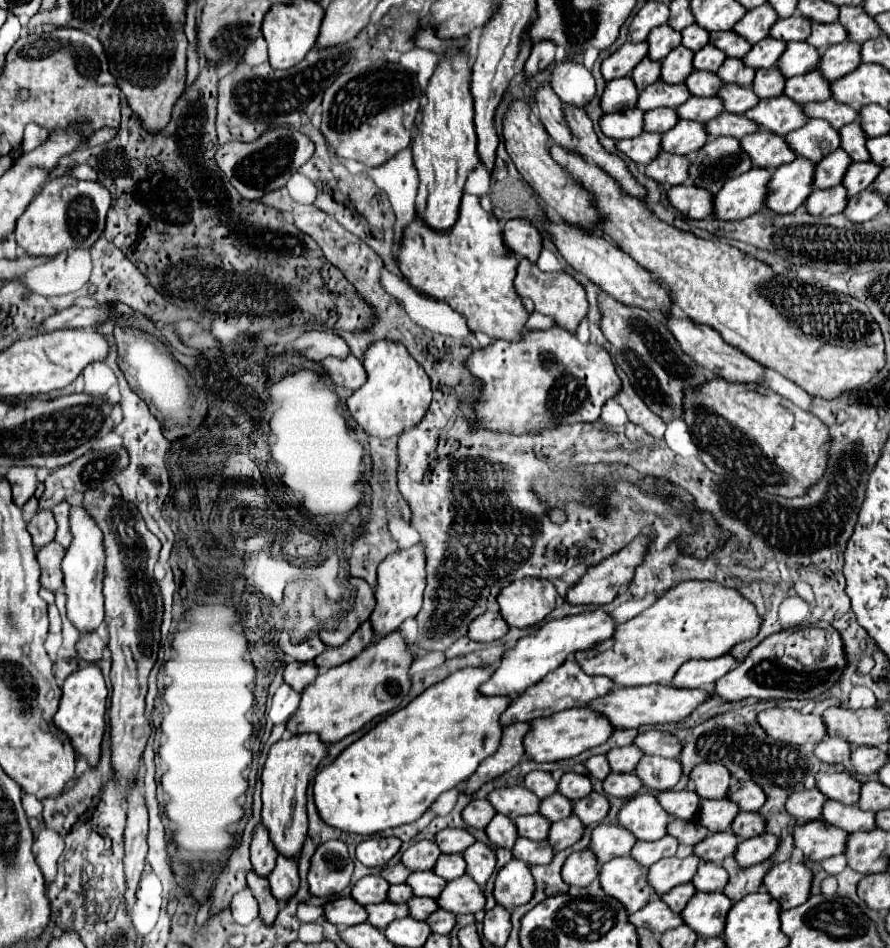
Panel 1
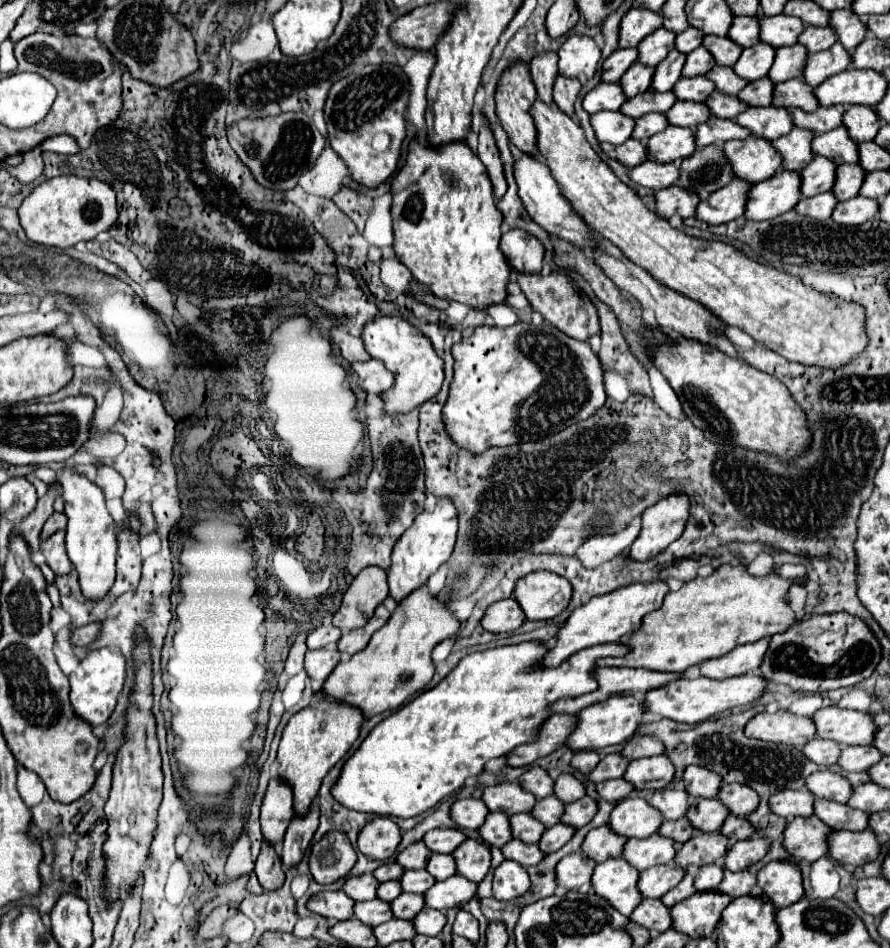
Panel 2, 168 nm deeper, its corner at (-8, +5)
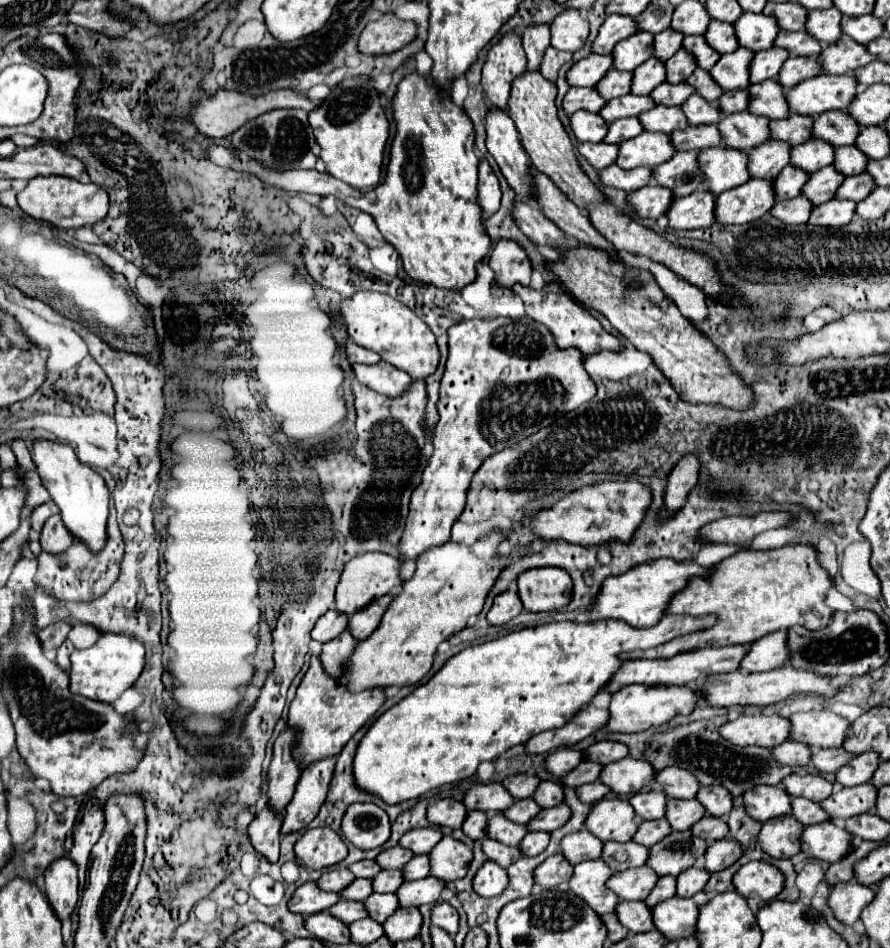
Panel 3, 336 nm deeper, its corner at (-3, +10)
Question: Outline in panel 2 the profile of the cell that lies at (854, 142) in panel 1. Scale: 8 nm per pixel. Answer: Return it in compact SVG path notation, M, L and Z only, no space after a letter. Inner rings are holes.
M836 128L824 136L812 140L812 152L816 156L826 156L836 164L856 164L858 162L858 144L848 138L846 128Z

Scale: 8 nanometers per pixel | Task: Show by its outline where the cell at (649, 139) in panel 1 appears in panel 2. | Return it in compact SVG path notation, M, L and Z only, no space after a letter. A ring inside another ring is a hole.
M634 138L626 140L626 142L620 144L620 146L600 144L600 148L602 148L602 152L604 152L608 158L624 164L626 168L634 168L634 166L638 166L642 160L646 160L646 146L644 146L642 142L638 142L638 140L634 140Z

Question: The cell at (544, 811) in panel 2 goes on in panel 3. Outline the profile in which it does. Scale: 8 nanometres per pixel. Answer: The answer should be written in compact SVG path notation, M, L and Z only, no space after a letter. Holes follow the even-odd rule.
M533 797L529 799L521 799L521 801L515 801L513 807L509 807L505 813L505 817L509 817L511 821L515 823L523 823L527 825L531 819L535 819L543 809L537 805L537 801Z

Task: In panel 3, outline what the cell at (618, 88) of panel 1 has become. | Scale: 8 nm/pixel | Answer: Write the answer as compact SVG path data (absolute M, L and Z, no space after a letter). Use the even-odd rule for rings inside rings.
M571 87L563 99L563 109L567 115L573 115L579 109L599 113L605 107L605 99L595 87Z

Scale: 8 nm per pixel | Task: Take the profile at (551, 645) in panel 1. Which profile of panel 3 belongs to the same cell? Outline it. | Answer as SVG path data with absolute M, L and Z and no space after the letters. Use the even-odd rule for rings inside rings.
M657 559L653 563L643 563L641 567L633 567L633 571L627 571L619 577L605 579L601 591L597 593L593 605L591 605L591 621L603 621L603 619L617 619L625 621L631 627L653 627L663 617L663 609L679 591L685 587L689 577L693 575L709 575L709 569L699 567L695 561L671 561L671 559Z

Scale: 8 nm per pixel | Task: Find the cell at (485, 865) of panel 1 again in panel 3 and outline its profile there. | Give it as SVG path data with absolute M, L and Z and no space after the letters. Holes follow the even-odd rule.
M443 837L433 847L429 857L431 857L431 867L433 867L431 875L443 881L455 881L467 875L467 867L473 861L473 851L465 843L453 837Z

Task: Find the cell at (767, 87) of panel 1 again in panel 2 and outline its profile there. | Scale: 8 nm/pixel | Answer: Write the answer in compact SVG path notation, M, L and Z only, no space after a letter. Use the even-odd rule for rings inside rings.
M764 76L762 80L754 80L754 82L746 84L742 88L742 92L738 92L738 98L742 102L746 102L748 106L770 106L772 90L774 90L774 84L770 82L768 76Z

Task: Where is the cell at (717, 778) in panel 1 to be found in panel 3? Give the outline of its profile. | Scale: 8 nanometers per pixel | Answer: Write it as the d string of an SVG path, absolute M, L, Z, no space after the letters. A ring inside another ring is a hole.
M675 765L659 771L655 775L655 781L663 787L667 797L675 797L675 799L693 799L699 791L697 779L689 771Z

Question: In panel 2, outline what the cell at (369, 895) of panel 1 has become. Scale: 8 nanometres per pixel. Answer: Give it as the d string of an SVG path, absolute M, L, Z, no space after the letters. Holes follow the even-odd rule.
M362 874L362 876L354 876L354 878L348 878L344 882L344 892L356 900L356 902L362 902L362 900L374 900L376 898L376 888L378 888L378 880L374 880L372 874Z

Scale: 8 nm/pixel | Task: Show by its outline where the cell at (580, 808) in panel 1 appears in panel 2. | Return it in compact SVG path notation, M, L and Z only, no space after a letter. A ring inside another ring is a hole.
M584 796L582 800L576 800L572 804L566 806L564 814L562 814L562 824L568 824L572 828L582 828L584 824L588 824L592 820L592 816L596 814L596 802L588 796Z

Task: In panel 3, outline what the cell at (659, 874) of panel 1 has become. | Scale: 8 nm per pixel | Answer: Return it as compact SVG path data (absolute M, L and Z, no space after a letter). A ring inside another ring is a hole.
M633 867L627 871L613 873L607 887L625 901L643 901L657 885L659 875L651 867Z

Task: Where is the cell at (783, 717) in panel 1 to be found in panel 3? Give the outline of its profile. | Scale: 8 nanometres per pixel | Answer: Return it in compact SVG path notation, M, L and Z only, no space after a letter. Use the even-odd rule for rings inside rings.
M777 713L773 715L741 715L731 723L725 723L721 735L737 745L761 745L777 747L783 741L791 739L791 723L787 717Z

